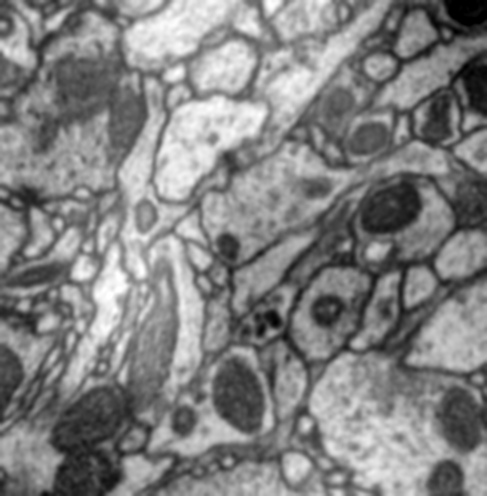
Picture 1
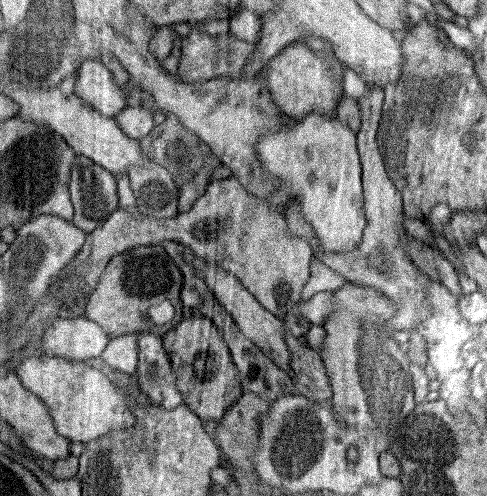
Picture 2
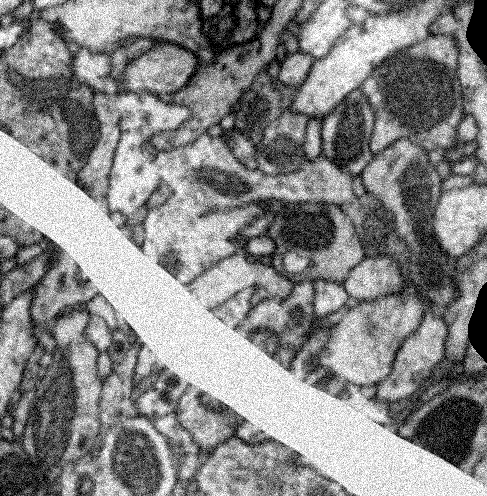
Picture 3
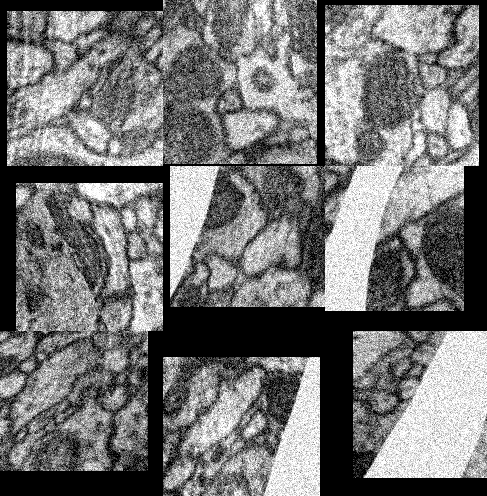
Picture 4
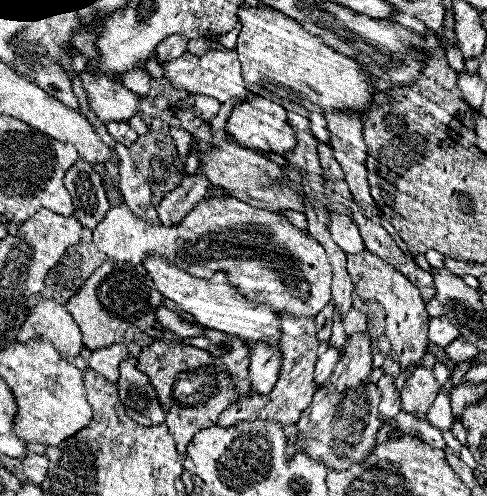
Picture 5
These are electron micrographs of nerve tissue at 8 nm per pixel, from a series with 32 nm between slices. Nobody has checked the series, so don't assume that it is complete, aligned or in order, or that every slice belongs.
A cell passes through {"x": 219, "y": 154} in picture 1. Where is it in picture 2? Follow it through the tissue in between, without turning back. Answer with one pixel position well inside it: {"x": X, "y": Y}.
{"x": 328, "y": 170}

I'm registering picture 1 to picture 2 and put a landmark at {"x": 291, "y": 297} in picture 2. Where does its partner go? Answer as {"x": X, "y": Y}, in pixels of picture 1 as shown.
{"x": 218, "y": 248}

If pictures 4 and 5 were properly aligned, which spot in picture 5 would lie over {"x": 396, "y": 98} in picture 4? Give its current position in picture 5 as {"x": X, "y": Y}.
{"x": 68, "y": 495}

